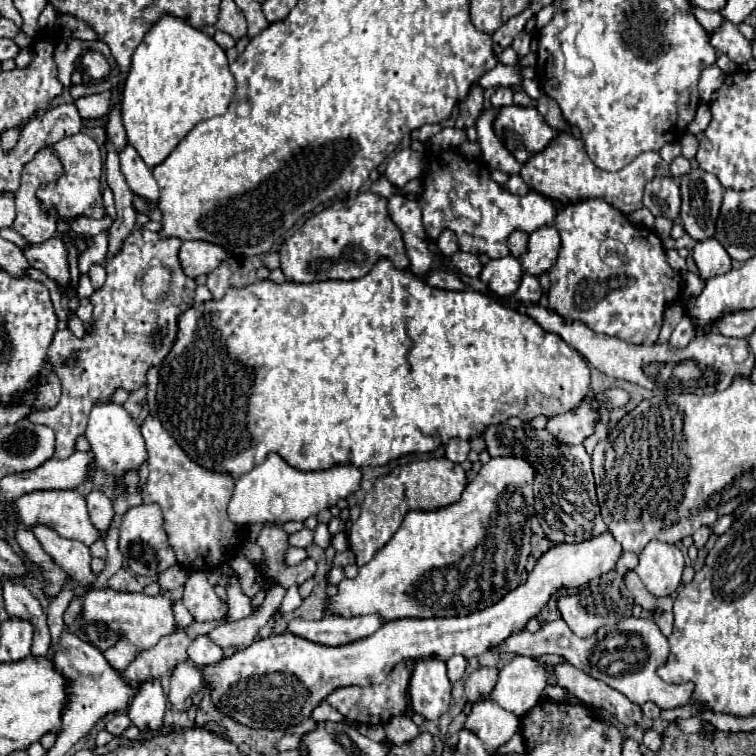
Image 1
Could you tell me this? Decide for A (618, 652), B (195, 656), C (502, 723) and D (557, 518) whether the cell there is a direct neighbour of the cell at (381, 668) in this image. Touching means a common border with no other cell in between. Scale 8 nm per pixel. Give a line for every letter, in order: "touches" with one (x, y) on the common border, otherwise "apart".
A: touches (508, 636)
B: touches (211, 663)
C: apart
D: touches (582, 540)

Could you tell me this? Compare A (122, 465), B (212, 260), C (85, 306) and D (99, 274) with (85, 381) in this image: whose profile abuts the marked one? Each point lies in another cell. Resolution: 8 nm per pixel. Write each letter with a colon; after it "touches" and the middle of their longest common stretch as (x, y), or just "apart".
A: touches (90, 412)
B: touches (181, 265)
C: touches (91, 314)
D: touches (106, 276)

